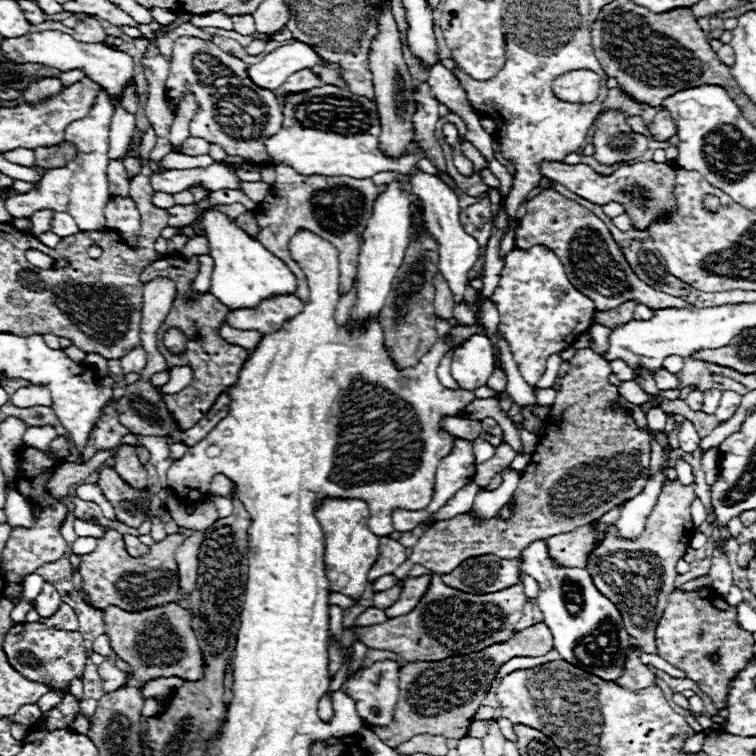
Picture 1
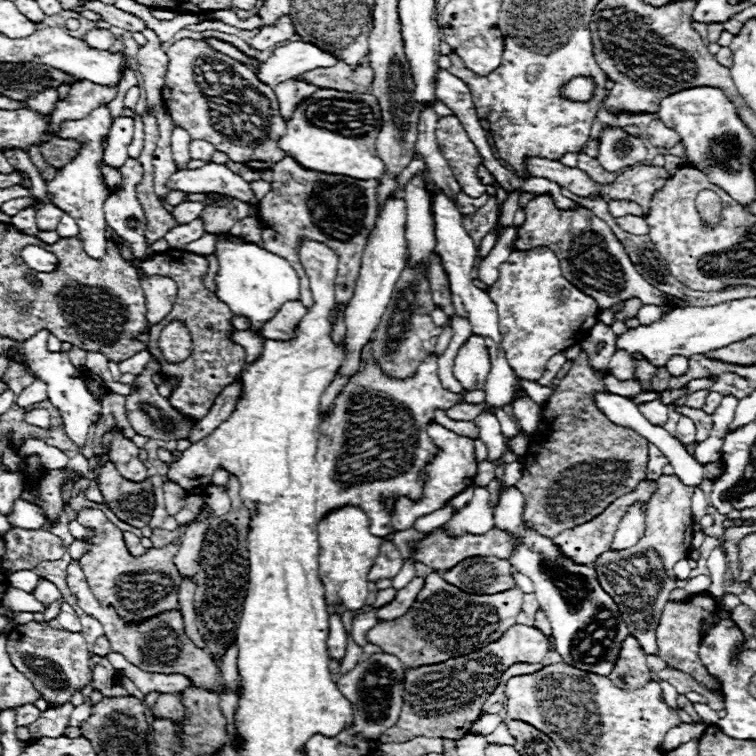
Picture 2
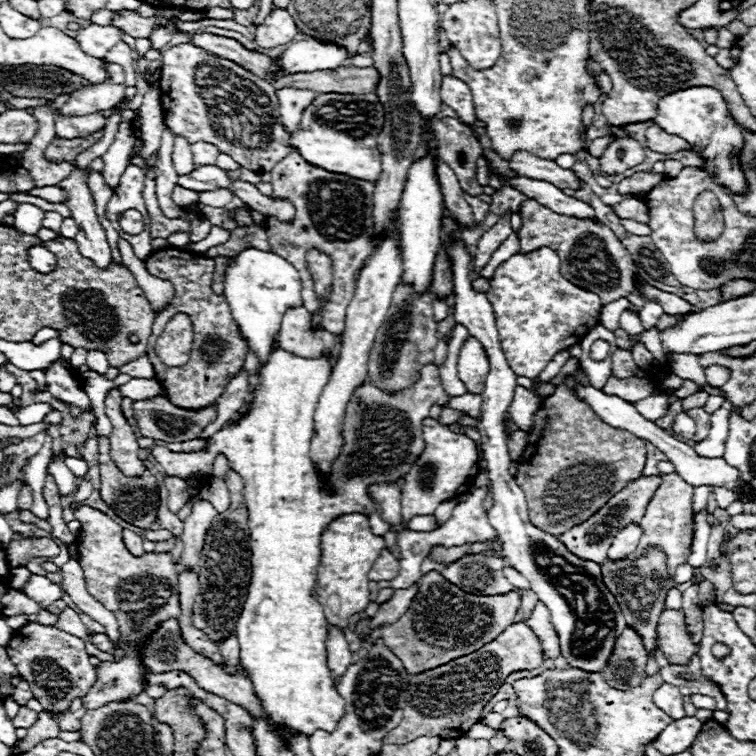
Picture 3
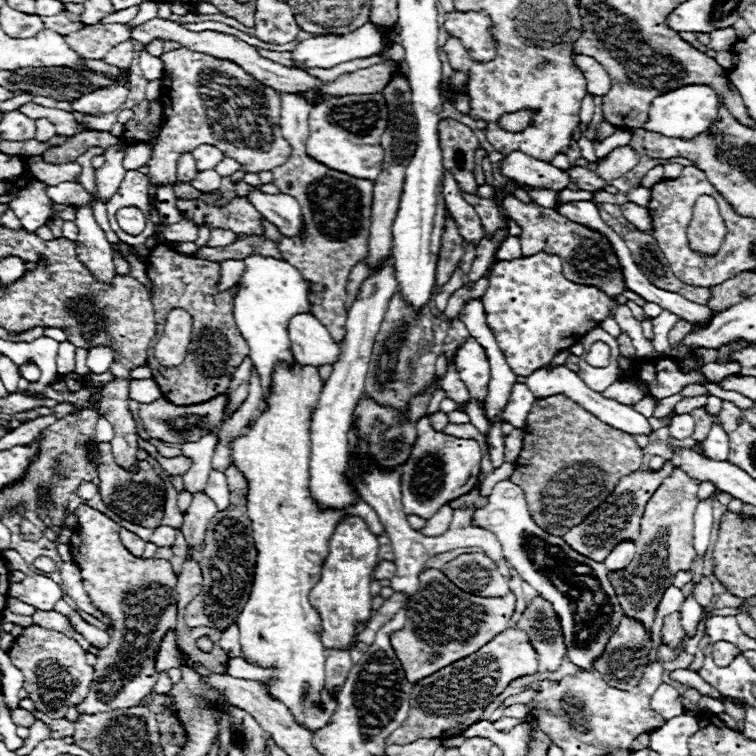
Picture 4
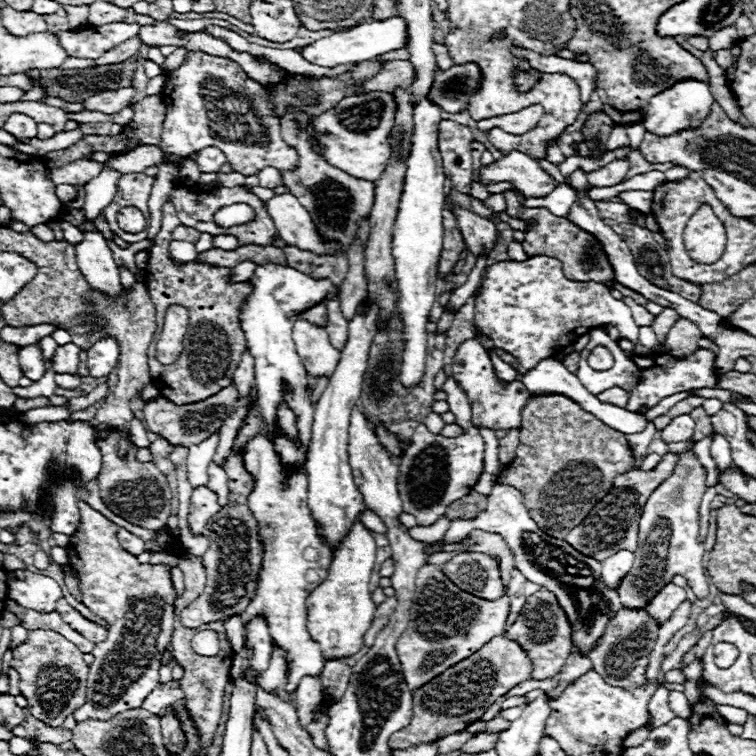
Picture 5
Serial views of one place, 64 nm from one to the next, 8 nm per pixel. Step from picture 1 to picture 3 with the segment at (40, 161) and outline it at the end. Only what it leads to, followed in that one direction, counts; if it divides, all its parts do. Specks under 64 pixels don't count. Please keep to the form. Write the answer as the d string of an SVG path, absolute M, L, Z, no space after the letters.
M98 132L96 136L90 138L72 138L72 140L64 140L64 138L54 138L48 148L44 150L46 160L58 164L58 162L74 162L74 158L84 152L88 146L92 146L96 140L102 138L102 132Z

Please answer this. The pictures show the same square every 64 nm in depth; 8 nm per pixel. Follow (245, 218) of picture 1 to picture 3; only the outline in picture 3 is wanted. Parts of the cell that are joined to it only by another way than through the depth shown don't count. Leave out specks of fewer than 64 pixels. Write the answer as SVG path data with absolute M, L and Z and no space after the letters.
M258 224L252 226L244 226L244 228L234 228L230 230L230 238L228 242L224 242L222 246L210 248L204 256L206 258L214 258L214 256L232 256L244 248L258 248L264 252L270 252L270 244L268 244L268 236L266 230Z

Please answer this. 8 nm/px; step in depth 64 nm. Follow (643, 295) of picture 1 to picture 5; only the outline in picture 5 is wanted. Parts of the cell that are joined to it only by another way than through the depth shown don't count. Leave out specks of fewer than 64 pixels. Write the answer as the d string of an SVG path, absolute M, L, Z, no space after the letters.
M506 192L506 210L508 216L512 218L520 218L526 222L534 222L534 226L530 226L530 230L526 230L522 246L524 252L528 256L536 256L536 254L548 254L552 258L560 258L562 266L564 266L564 276L568 278L576 278L576 282L600 282L604 286L614 286L616 278L614 278L614 268L602 248L602 244L586 230L578 228L576 224L572 224L566 218L554 216L548 208L524 208L522 204L518 204L516 194L514 192Z

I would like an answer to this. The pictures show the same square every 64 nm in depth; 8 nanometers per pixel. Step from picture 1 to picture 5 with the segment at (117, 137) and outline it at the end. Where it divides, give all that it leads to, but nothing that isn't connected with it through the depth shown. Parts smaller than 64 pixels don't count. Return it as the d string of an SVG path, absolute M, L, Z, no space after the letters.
M104 168L96 178L92 178L88 182L86 188L86 202L82 206L84 216L88 216L90 220L94 220L98 216L100 210L104 210L114 194L116 194L116 184L120 180L120 172L112 170L112 168Z

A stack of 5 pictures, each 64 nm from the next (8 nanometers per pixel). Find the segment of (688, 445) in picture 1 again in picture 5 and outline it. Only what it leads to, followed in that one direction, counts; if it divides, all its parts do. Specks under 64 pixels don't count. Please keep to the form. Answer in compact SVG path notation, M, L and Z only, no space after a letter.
M682 414L678 418L674 418L664 430L662 430L662 438L666 442L682 442L682 440L690 440L694 434L694 420L690 418L690 414Z

